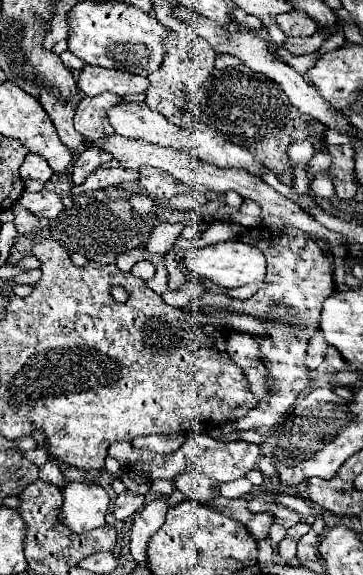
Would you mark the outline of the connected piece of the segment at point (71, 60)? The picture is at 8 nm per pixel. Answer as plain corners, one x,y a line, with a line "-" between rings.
65,50
63,54
59,54
59,58
63,60
63,64
65,64
65,66
69,66
69,68
73,68
73,70
81,70
81,68
85,66
85,62
83,62
83,60
79,60
71,50

